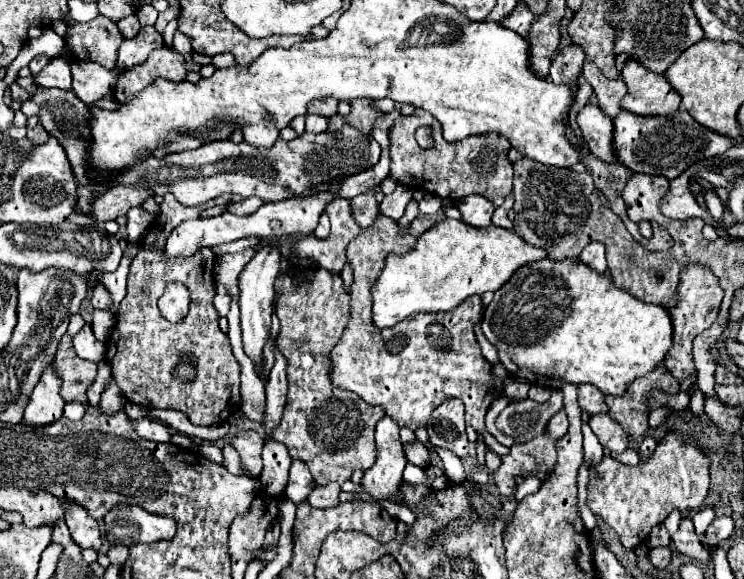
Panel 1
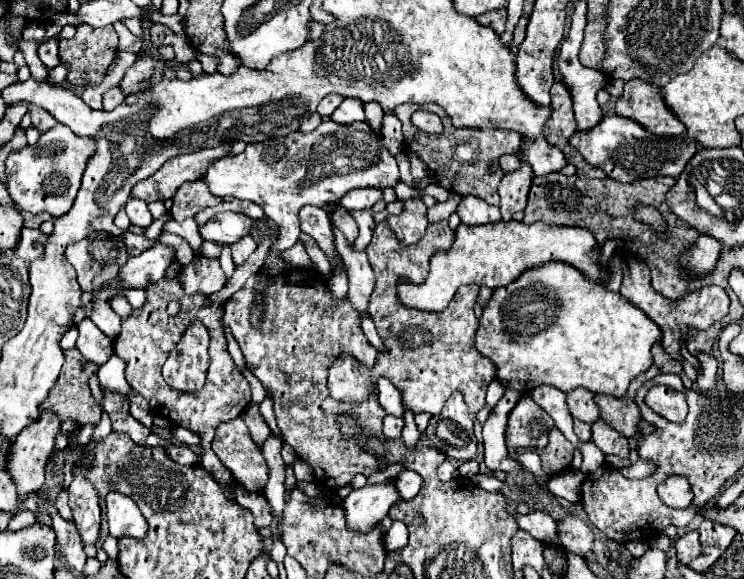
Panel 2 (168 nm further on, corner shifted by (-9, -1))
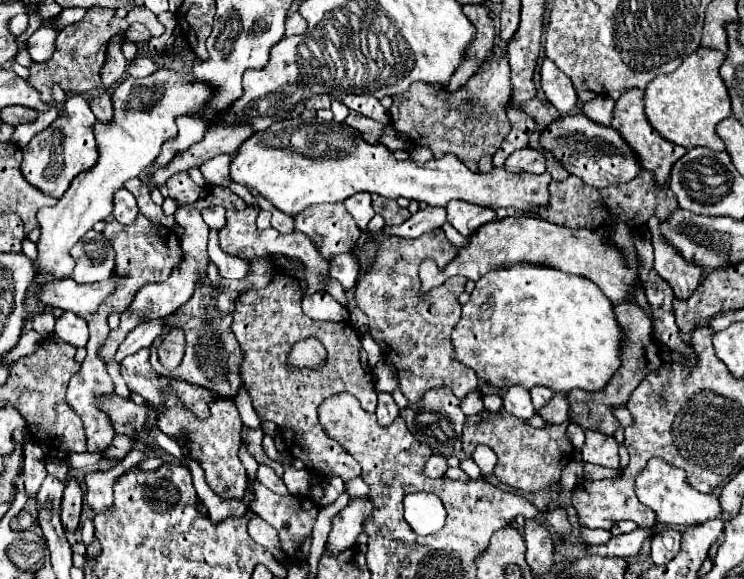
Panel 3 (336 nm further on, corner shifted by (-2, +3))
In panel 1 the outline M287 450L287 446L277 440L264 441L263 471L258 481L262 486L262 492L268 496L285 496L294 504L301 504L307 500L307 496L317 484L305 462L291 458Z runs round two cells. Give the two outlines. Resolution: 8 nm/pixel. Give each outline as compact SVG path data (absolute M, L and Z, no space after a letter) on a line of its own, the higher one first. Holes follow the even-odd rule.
M268 439L264 441L262 448L263 471L258 481L262 486L262 492L268 496L284 497L289 470L294 460L287 450L287 446L277 442L277 440Z
M293 460L287 480L288 483L285 486L284 496L289 498L294 504L305 502L311 490L317 486L309 467L303 460Z

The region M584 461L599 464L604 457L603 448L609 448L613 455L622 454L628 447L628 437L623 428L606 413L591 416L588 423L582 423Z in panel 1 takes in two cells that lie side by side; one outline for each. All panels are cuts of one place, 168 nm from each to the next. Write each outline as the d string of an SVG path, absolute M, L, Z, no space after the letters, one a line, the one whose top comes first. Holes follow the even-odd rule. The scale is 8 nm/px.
M606 413L591 416L588 421L591 431L597 436L604 448L609 448L613 455L622 454L628 447L628 437L623 428L616 424Z
M582 423L582 436L584 441L584 461L590 465L599 464L604 457L604 447L601 446L588 423Z

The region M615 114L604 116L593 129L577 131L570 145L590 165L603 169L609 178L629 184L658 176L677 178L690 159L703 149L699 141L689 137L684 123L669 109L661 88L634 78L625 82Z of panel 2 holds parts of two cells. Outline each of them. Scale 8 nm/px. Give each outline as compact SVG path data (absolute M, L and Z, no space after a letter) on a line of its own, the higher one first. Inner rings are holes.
M634 78L625 82L622 96L617 101L616 116L637 121L659 138L676 137L687 132L683 121L669 109L657 85Z
M616 114L604 116L593 129L577 131L570 139L570 145L579 151L580 156L590 165L603 169L609 178L623 184L658 176L676 179L690 159L703 149L699 141L689 137L687 132L676 137L659 138L637 124L637 121Z

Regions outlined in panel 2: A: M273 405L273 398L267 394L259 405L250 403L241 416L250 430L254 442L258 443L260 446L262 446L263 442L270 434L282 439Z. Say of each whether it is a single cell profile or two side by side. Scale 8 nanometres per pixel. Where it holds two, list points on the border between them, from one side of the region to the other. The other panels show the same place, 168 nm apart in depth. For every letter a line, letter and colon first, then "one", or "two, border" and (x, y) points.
A: two, border (259, 405), (257, 407), (261, 417), (268, 425), (271, 433)

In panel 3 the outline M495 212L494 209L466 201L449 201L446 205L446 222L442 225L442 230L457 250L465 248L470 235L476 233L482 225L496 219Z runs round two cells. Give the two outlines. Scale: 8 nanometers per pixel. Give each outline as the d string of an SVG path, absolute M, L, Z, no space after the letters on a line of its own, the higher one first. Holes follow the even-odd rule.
M449 201L446 205L446 222L449 222L463 237L468 238L476 233L482 225L495 220L495 212L494 209L466 203L466 201Z
M445 222L445 224L442 225L442 230L445 232L447 239L457 250L467 246L468 238L463 237L463 235L456 231L455 228L449 224L449 222Z

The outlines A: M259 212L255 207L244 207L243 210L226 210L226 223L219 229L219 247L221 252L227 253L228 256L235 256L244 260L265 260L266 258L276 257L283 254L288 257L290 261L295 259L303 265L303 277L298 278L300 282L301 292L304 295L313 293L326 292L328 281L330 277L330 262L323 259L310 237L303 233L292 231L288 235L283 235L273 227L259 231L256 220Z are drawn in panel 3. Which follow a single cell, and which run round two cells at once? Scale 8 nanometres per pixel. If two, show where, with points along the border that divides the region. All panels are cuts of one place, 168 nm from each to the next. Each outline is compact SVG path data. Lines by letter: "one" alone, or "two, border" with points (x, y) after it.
A: one

